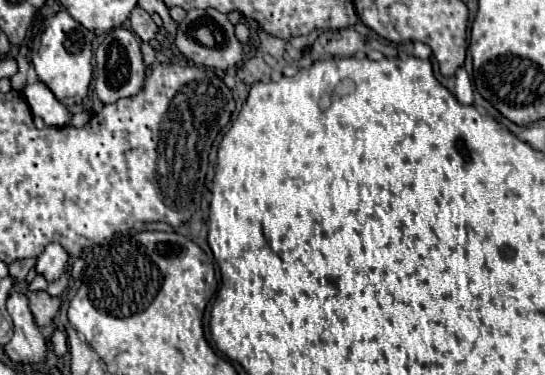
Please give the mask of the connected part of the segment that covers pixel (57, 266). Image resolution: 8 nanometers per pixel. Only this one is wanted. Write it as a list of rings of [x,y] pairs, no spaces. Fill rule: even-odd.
[[[49,243],[45,251],[39,255],[35,269],[37,269],[37,275],[43,275],[45,281],[51,283],[65,273],[67,263],[69,263],[67,251],[59,243]]]

